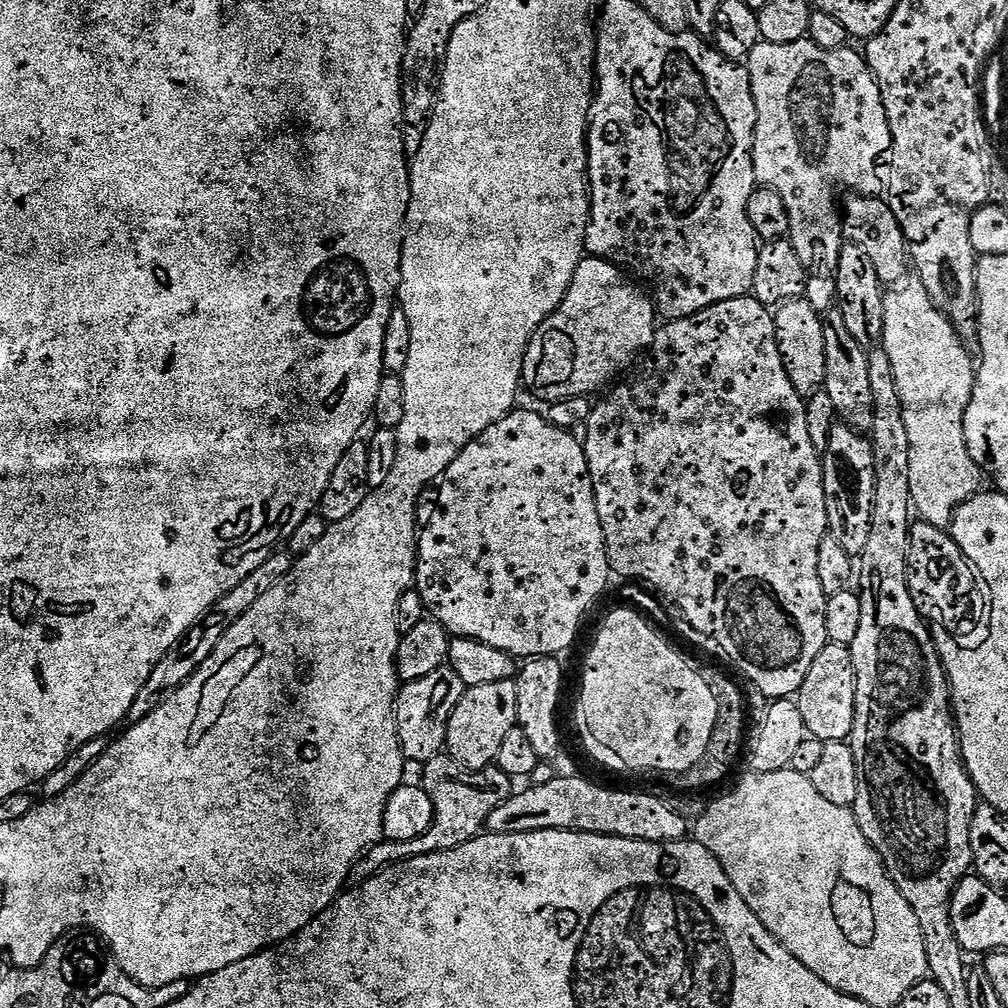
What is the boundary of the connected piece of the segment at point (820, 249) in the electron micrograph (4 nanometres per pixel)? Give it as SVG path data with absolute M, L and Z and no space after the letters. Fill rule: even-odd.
M809 38L789 44L759 42L747 56L746 67L756 107L756 133L752 147L756 183L776 191L785 202L789 212L787 239L797 251L802 266L813 277L831 277L846 243L835 188L848 188L844 190L862 196L880 196L886 188L885 177L880 177L880 159L891 153L892 135L878 82L868 69L867 59L861 53L859 56L852 46L823 49ZM800 140L812 140L808 152L801 156Z

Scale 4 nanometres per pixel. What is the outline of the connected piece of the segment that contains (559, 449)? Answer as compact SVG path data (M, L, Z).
M520 411L509 412L497 424L478 434L478 438L470 441L444 472L438 484L440 509L429 518L428 525L425 528L423 525L418 532L414 591L422 598L427 615L437 620L448 631L449 637L461 636L467 640L477 640L494 646L494 650L502 650L513 658L559 657L560 652L566 651L575 642L584 615L595 606L596 599L608 588L608 551L602 534L602 522L598 518L598 506L583 443L577 437L575 440L569 429L553 424L547 415Z

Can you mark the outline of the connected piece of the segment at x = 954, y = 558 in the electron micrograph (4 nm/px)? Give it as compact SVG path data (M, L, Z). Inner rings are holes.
M923 522L911 525L911 544L908 550L908 586L914 606L925 621L937 624L949 636L965 638L975 632L983 633L990 622L992 601L976 569L964 556L943 528Z

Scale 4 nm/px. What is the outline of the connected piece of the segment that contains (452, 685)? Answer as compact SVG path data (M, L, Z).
M447 666L438 669L434 674L426 674L426 678L418 678L414 682L404 684L397 691L394 715L405 761L412 763L413 760L416 766L422 766L430 758L445 751L450 714L454 714L454 706L458 706L465 691L462 678L458 678L458 674L454 674L454 670Z

